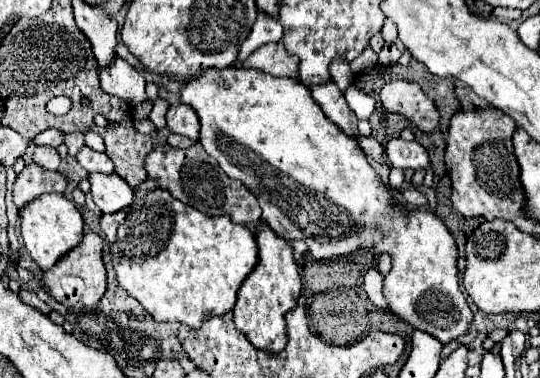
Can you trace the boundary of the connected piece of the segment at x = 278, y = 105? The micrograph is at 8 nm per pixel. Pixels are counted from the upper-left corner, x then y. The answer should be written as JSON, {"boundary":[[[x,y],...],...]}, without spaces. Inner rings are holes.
{"boundary":[[[224,68],[224,70],[210,70],[210,72],[204,72],[202,76],[198,76],[196,80],[188,82],[184,88],[182,88],[182,102],[186,102],[188,106],[192,106],[200,118],[200,144],[206,148],[206,152],[220,164],[220,168],[234,180],[240,180],[248,190],[252,190],[254,194],[264,194],[264,200],[258,200],[260,202],[260,208],[262,208],[262,222],[266,222],[270,228],[274,228],[274,232],[278,236],[282,236],[284,240],[292,242],[292,240],[304,240],[308,244],[308,252],[314,256],[314,260],[330,260],[330,258],[336,258],[336,256],[344,256],[344,254],[350,254],[352,250],[366,250],[374,256],[380,256],[380,254],[390,254],[392,258],[392,268],[388,275],[384,277],[383,294],[390,304],[390,308],[402,318],[406,320],[410,326],[418,328],[418,330],[424,330],[424,332],[430,332],[434,338],[438,338],[442,344],[450,342],[450,340],[456,340],[464,334],[468,334],[470,330],[470,324],[474,320],[474,314],[466,302],[466,296],[464,292],[460,290],[458,286],[458,248],[456,248],[456,242],[452,238],[452,234],[446,230],[444,222],[430,210],[408,210],[408,214],[396,204],[396,200],[392,198],[390,194],[390,188],[380,180],[380,176],[376,174],[376,170],[368,164],[362,148],[358,146],[358,142],[344,134],[334,122],[330,122],[330,118],[320,110],[320,106],[314,102],[314,98],[310,96],[310,90],[298,82],[296,78],[276,78],[276,76],[266,76],[264,72],[252,72],[252,70],[246,70],[246,68]],[[350,240],[360,240],[360,244],[352,244]]]}

